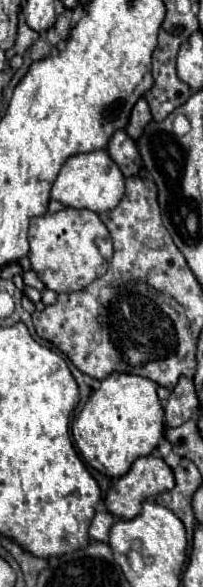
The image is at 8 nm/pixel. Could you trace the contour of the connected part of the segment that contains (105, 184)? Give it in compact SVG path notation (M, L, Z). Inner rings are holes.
M92 151L92 153L80 153L72 155L60 169L54 185L52 185L52 199L60 201L64 207L72 209L88 209L94 213L104 213L116 203L120 203L124 195L124 175L112 163L106 151Z

